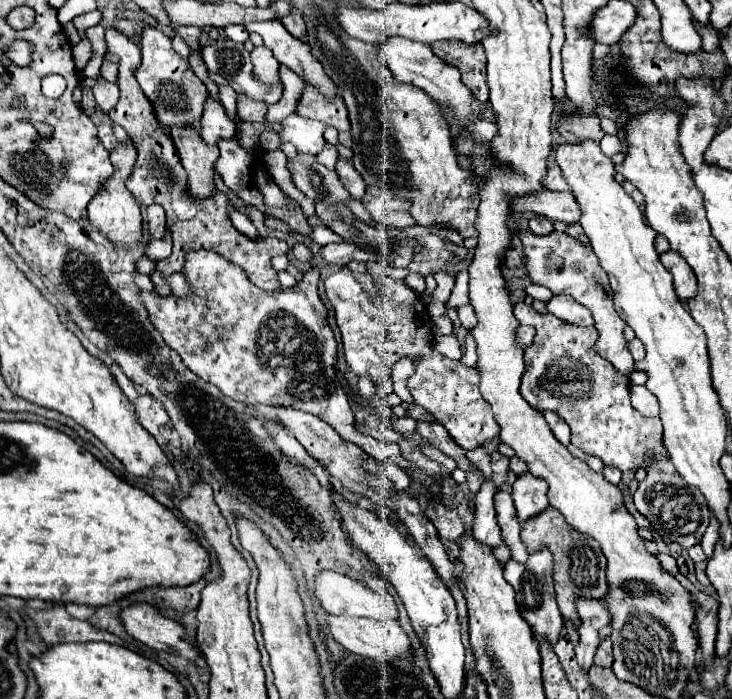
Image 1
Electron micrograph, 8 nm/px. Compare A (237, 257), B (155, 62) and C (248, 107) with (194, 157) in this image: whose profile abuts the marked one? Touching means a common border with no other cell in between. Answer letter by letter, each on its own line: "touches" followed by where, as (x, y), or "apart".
A: touches (185, 172)
B: touches (182, 126)
C: apart

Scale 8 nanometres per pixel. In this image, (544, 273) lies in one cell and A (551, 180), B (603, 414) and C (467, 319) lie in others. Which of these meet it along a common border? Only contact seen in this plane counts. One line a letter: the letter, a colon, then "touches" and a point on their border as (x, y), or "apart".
A: apart
B: touches (603, 356)
C: apart

